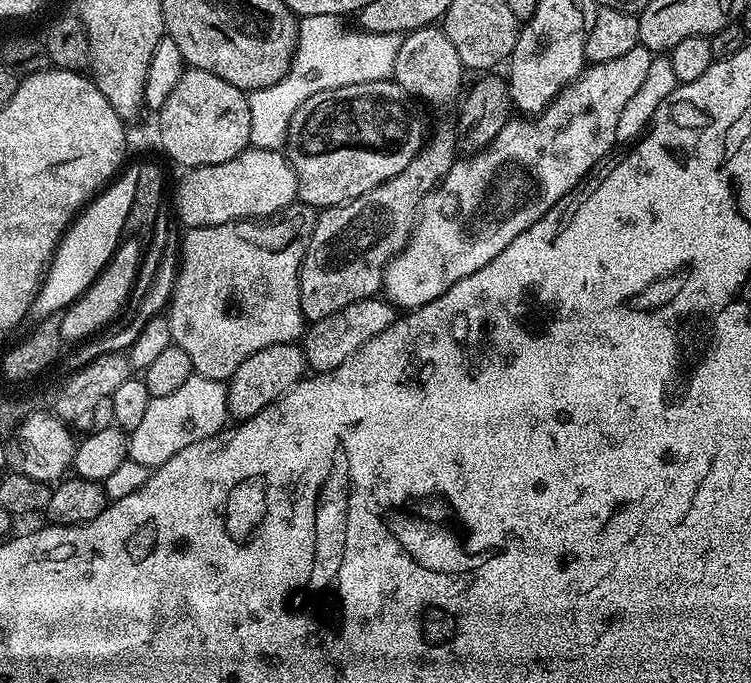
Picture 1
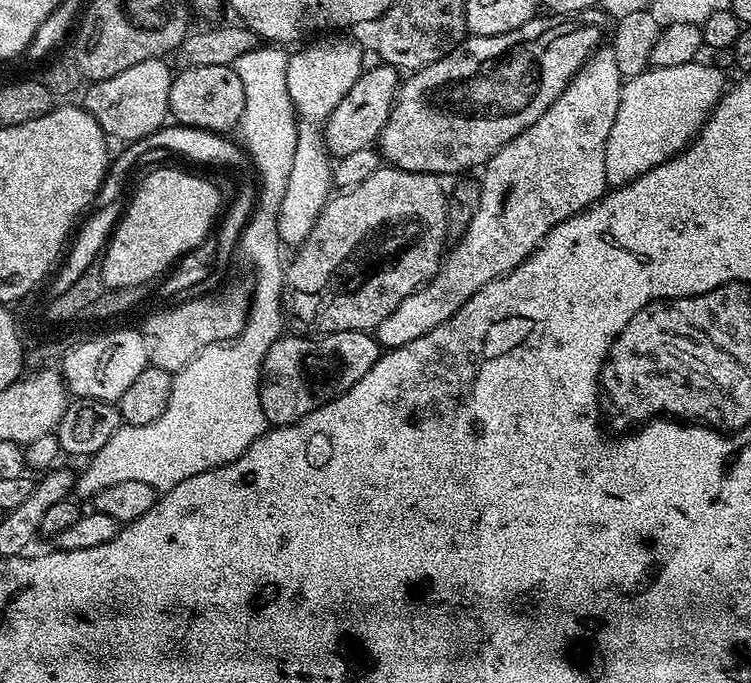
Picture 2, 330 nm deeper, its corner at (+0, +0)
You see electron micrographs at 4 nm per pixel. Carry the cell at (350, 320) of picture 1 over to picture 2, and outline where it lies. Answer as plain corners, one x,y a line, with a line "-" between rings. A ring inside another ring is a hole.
611,47
596,48
594,54
576,71
576,77
569,82
566,90
562,90
560,97
550,106
550,110
546,110
546,114
542,114
534,126
502,146
502,150
498,150
498,154
494,154
494,158
483,165
484,176
480,180
482,202
478,202
478,211
474,213
466,234
451,245
439,270
427,284
410,294
410,298
402,298
402,303
393,313
378,322
374,335
381,349
406,346
406,342
414,342
414,338
430,334
434,326
442,326
442,322
466,306
466,302
470,302
470,298
474,298
482,286
499,280
519,266
542,243
546,234
554,230
554,226
586,211
604,195
609,187
606,178
606,138
610,138
610,126
614,126
614,114
618,114
621,83
622,77
618,66
614,66

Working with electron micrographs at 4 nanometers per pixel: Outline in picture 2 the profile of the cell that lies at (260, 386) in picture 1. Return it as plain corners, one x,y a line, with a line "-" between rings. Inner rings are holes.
371,331
330,332
315,338
308,334
288,335
281,335
274,346
270,346
260,371
260,401
272,426
297,424
303,416
318,410
318,406
350,390
382,355
380,344

